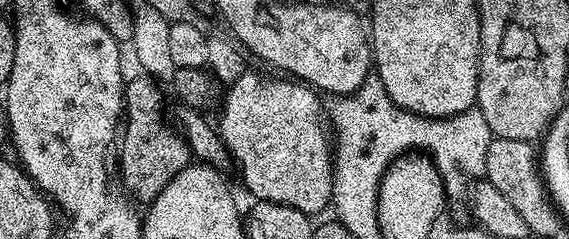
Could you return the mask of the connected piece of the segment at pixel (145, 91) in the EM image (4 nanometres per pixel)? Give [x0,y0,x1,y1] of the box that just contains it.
[120,75,192,202]

